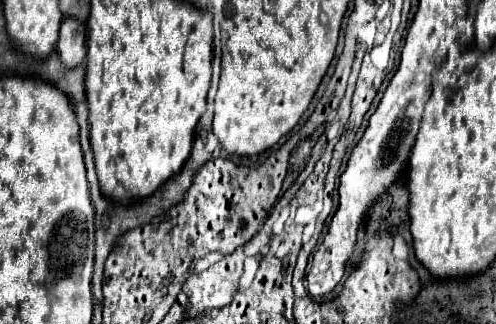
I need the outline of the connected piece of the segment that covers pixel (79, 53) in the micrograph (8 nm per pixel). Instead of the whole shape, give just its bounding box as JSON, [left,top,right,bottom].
[56,17,86,69]

